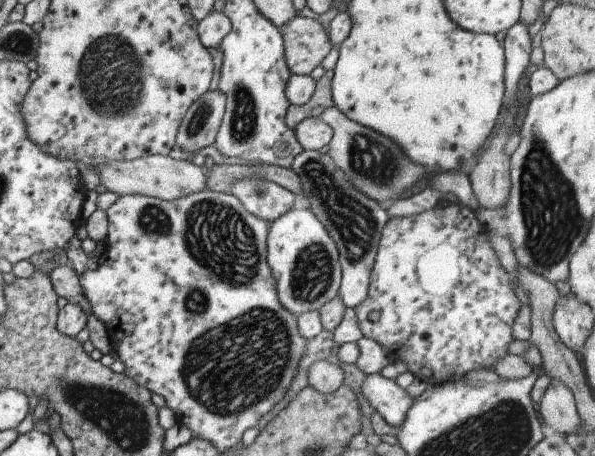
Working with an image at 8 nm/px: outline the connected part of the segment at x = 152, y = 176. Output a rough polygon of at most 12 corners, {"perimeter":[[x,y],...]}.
{"perimeter":[[159,154],[93,166],[108,191],[174,201],[206,169]]}

